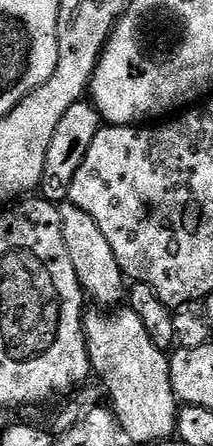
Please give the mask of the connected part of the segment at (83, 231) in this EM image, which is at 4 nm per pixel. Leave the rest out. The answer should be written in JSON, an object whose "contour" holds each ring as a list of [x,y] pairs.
{"contour":[[[69,201],[59,206],[59,213],[69,259],[76,269],[77,279],[81,283],[85,296],[89,300],[91,298],[96,301],[100,305],[98,307],[102,309],[105,309],[104,307],[114,309],[121,306],[128,293],[128,283],[116,261],[115,252],[109,246],[108,239],[104,238],[104,233],[96,226],[95,220],[90,215]]]}

